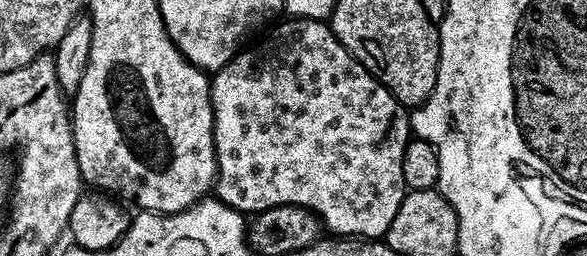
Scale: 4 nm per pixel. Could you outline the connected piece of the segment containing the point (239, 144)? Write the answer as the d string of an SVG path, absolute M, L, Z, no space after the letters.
M294 16L286 20L288 22L280 21L274 27L276 30L272 38L267 38L264 42L257 43L256 46L248 45L240 49L231 62L214 71L211 78L215 169L217 171L213 187L214 197L224 202L229 208L247 216L274 206L303 206L315 213L332 235L342 236L347 240L382 239L389 232L389 224L393 224L393 216L397 216L397 208L401 208L404 194L408 193L405 176L401 172L401 160L405 156L405 148L413 134L408 111L339 43L337 36L331 31L326 21Z

